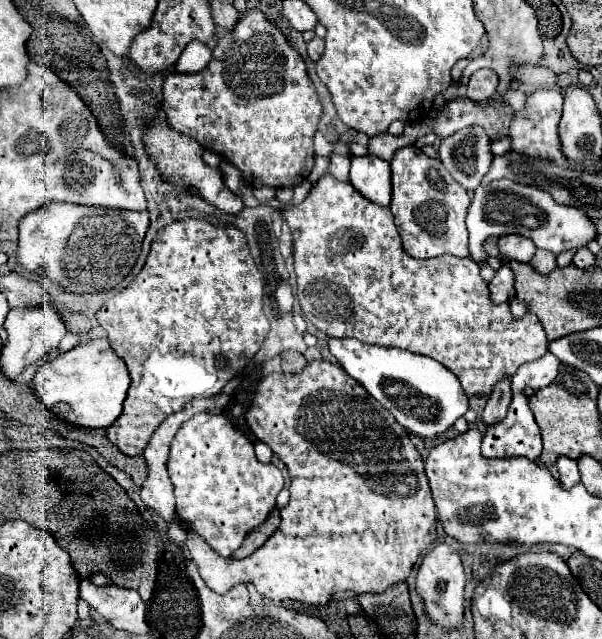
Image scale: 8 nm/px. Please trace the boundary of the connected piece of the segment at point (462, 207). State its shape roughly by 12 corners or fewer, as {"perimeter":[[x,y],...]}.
{"perimeter":[[415,146],[389,164],[413,258],[469,256],[471,194]]}

